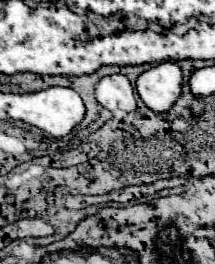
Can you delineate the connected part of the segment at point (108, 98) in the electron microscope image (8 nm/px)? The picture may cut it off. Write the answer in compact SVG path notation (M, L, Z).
M124 74L104 76L96 84L96 100L104 108L108 108L110 112L114 112L114 110L132 112L136 108L134 88L132 88L132 84L128 82L128 78Z

